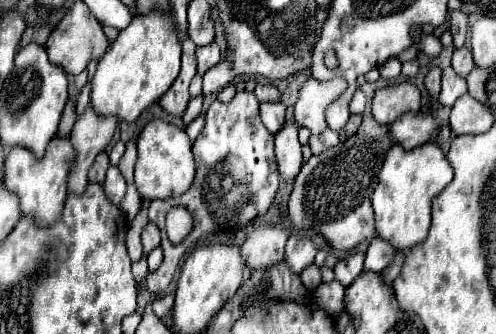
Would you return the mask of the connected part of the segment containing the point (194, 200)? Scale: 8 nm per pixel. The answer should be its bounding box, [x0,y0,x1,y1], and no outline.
[148,90,280,292]

